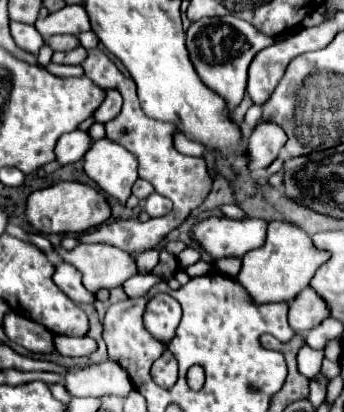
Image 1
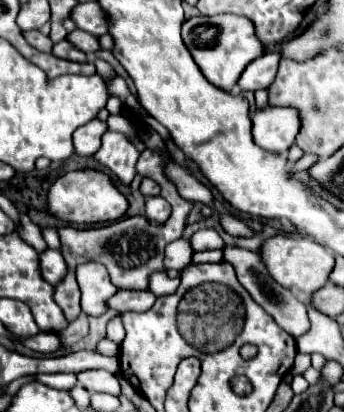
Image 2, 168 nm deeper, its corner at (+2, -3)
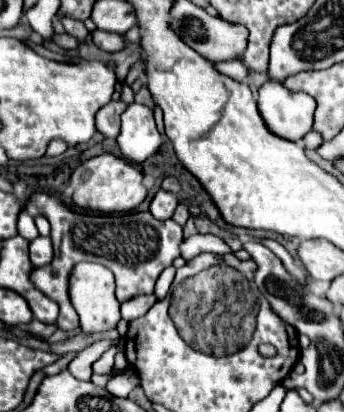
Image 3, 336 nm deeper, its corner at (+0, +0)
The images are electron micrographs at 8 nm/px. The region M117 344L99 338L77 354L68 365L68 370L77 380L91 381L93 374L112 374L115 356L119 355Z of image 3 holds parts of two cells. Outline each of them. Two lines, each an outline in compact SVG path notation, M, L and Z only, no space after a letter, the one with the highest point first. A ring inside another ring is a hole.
M99 338L99 340L90 343L87 348L84 348L77 354L67 369L77 380L91 381L93 365L113 344L115 344L115 342L111 340Z
M117 344L111 345L107 352L93 365L93 374L112 374L115 364L115 356L119 355L121 348L118 350Z

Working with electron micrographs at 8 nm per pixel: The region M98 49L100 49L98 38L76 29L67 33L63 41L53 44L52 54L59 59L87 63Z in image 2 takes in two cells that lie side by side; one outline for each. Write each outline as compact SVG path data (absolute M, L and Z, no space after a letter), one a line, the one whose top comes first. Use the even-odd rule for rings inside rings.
M76 29L75 31L67 33L65 38L73 47L80 49L80 51L90 58L100 49L98 38L89 35L86 31L81 31L81 29Z
M66 38L56 44L53 44L52 54L59 58L75 63L87 63L91 61L91 58L85 55L80 49L73 47Z

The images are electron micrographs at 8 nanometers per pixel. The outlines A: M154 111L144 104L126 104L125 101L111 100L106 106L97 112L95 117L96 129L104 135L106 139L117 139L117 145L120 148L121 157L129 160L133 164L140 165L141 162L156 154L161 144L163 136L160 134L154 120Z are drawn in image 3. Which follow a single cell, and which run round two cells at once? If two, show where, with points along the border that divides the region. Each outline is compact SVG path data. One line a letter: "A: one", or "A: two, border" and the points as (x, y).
A: two, border (128, 104), (120, 115), (120, 128), (117, 138)

